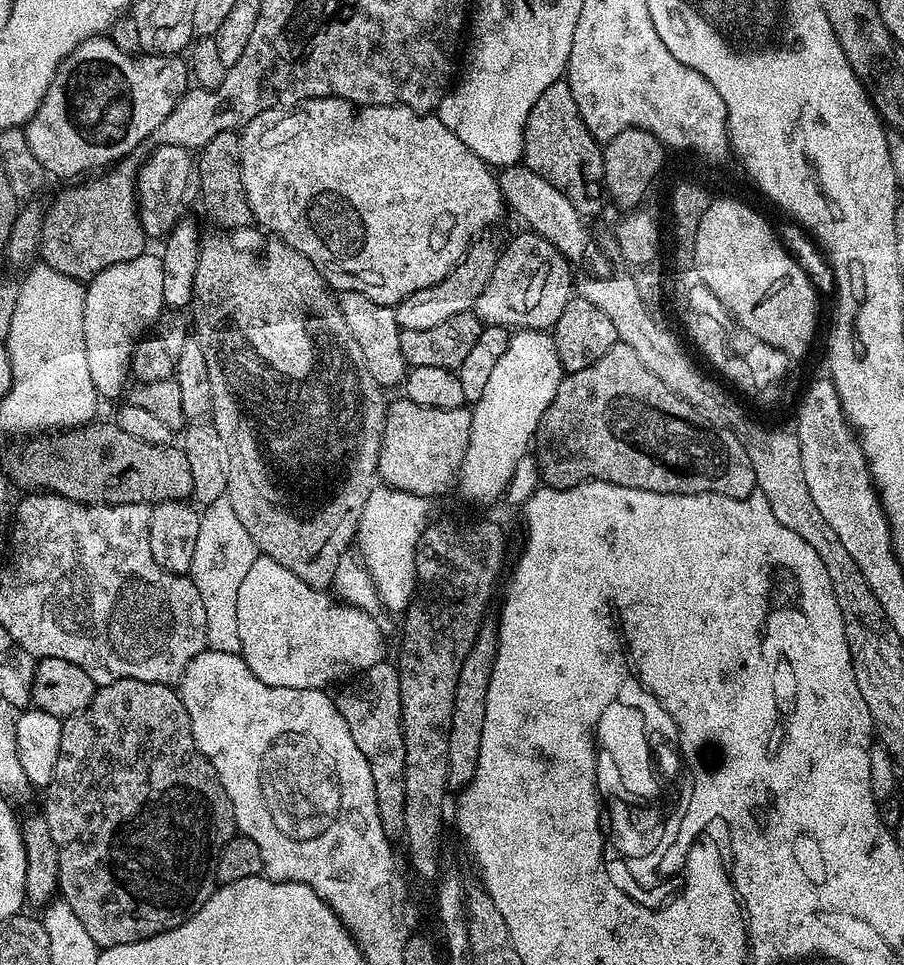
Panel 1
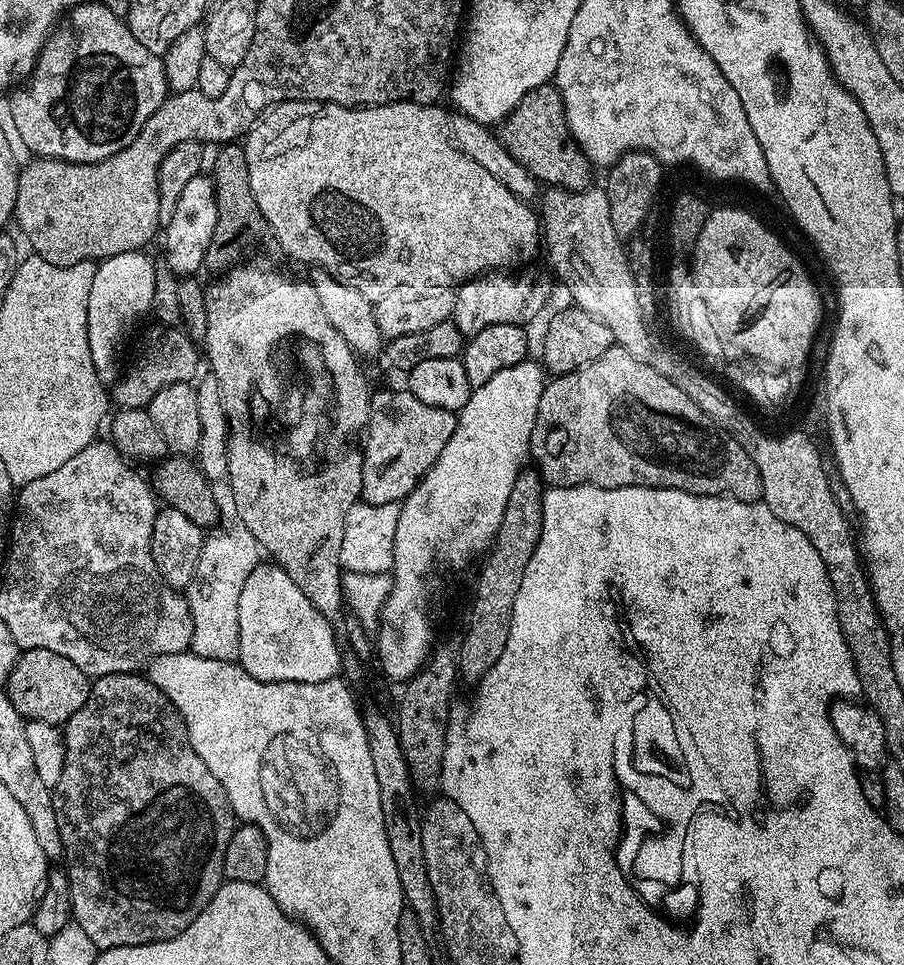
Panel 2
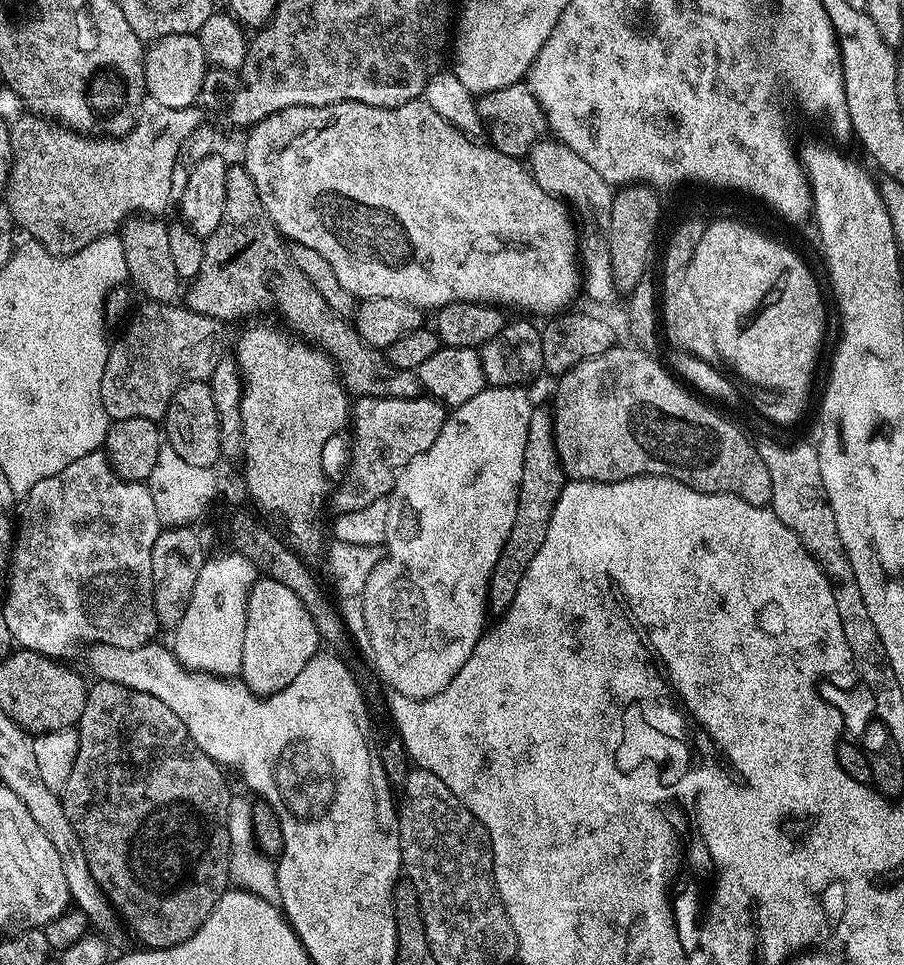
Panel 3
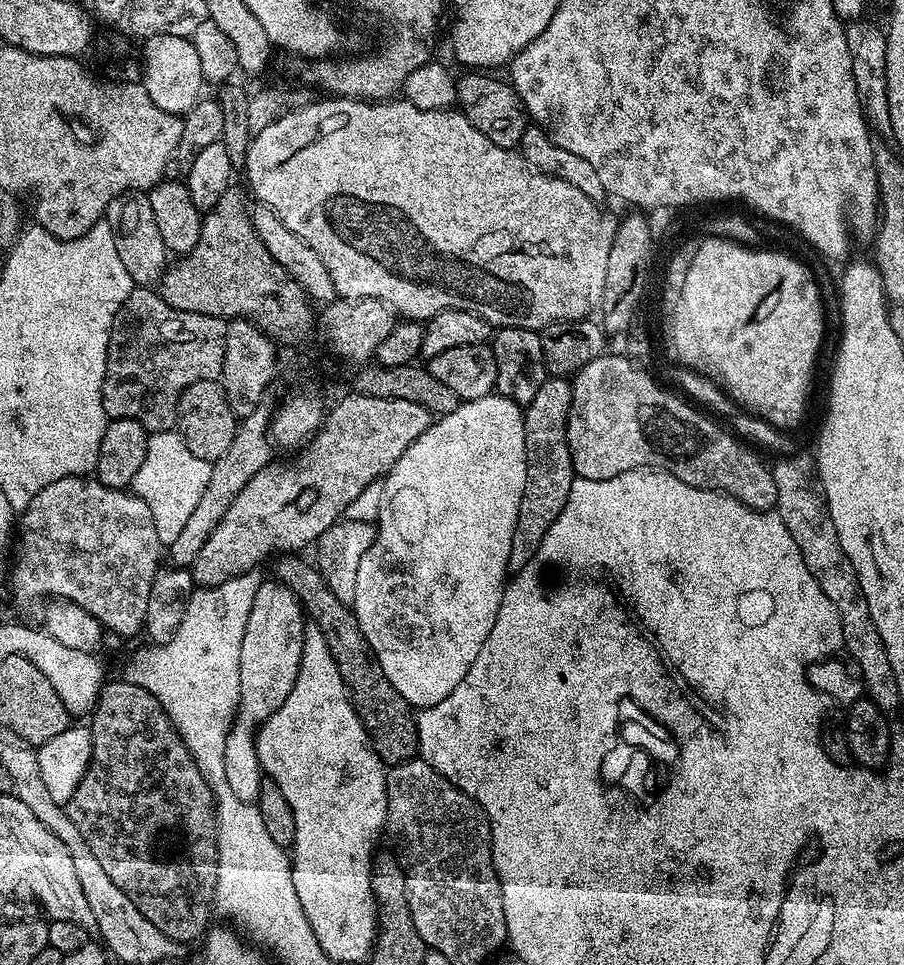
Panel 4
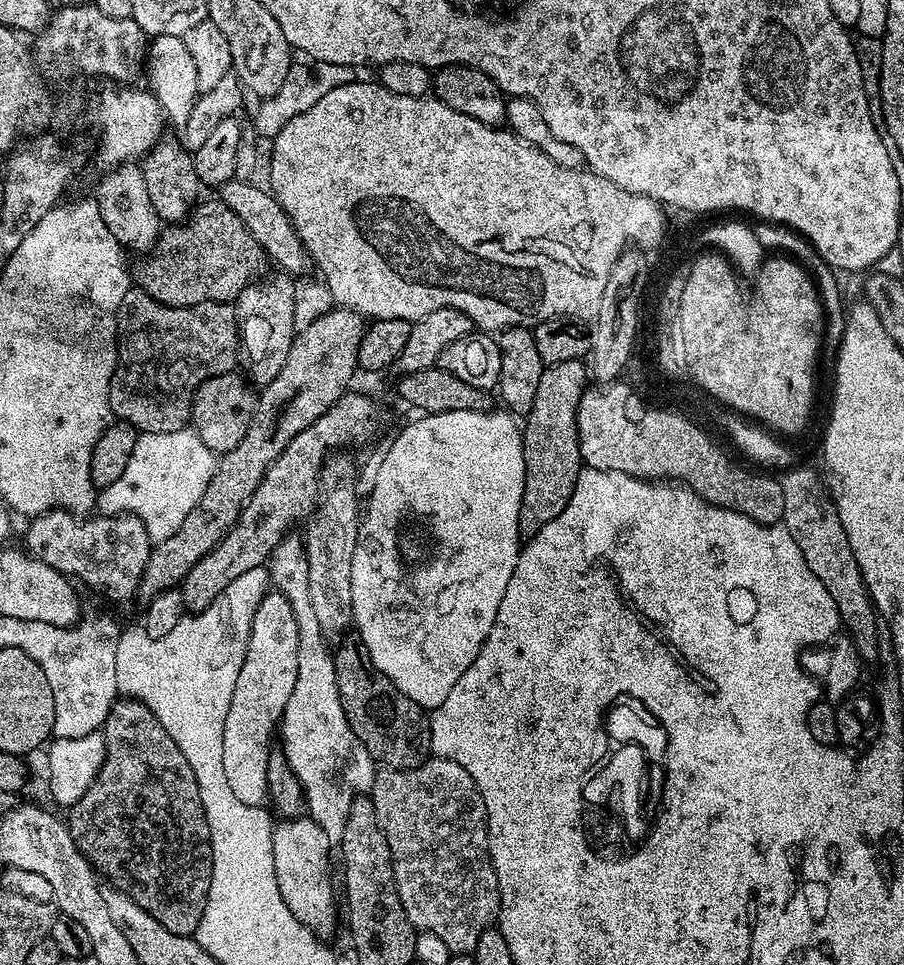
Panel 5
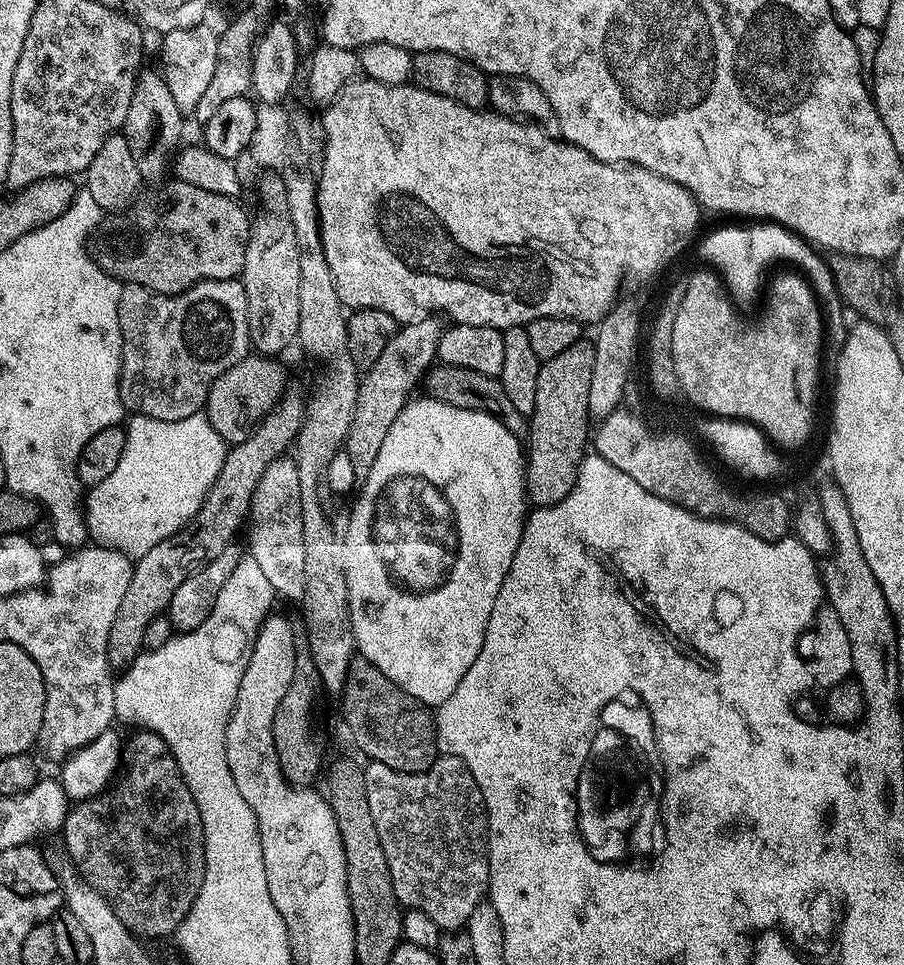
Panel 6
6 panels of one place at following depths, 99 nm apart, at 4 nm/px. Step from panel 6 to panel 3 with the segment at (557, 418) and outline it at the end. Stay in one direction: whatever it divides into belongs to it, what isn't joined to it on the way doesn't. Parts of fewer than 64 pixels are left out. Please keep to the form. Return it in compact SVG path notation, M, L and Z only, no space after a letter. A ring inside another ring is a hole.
M537 407L533 411L528 427L528 441L526 454L522 458L522 482L518 490L514 524L494 566L494 574L488 587L488 607L493 613L503 614L510 606L510 602L514 602L514 594L518 594L518 582L522 582L522 574L526 574L530 558L538 554L538 546L542 546L542 538L546 538L548 523L565 483L566 477L560 469L560 459L556 454L556 443L552 441L552 413L547 407Z

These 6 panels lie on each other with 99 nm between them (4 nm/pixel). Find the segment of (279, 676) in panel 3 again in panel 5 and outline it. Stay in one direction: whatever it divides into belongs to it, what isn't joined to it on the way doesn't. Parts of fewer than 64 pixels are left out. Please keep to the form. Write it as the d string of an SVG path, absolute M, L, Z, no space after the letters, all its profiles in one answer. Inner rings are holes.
M277 590L269 591L266 598L258 605L258 611L254 614L254 626L250 626L250 642L246 646L246 658L242 662L242 670L238 670L238 682L234 682L234 698L230 698L230 710L226 713L226 730L222 730L222 766L226 770L226 782L230 782L230 790L234 790L242 798L242 802L253 806L265 803L268 790L268 769L270 767L270 756L268 760L268 747L274 744L274 733L278 725L284 719L284 711L290 702L290 694L294 694L294 682L298 678L298 627L294 618L294 610L290 602Z

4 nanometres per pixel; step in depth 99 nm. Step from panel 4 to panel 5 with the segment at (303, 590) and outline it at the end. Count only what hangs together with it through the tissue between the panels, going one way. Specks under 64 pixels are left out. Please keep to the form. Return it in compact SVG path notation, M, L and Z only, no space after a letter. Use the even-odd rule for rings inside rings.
M358 634L345 635L335 645L332 661L342 710L357 743L383 767L412 769L424 763L431 753L431 725L427 715L414 701L406 698L386 674L377 670L362 638Z

